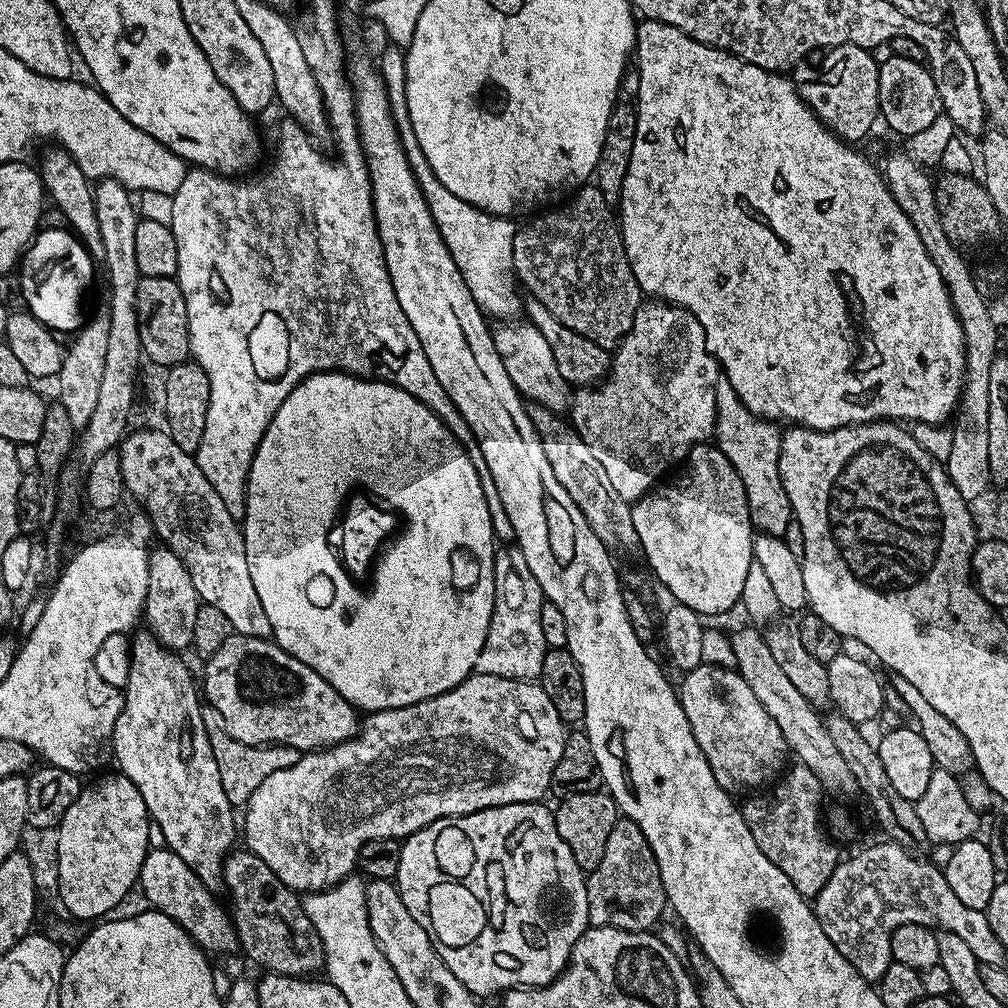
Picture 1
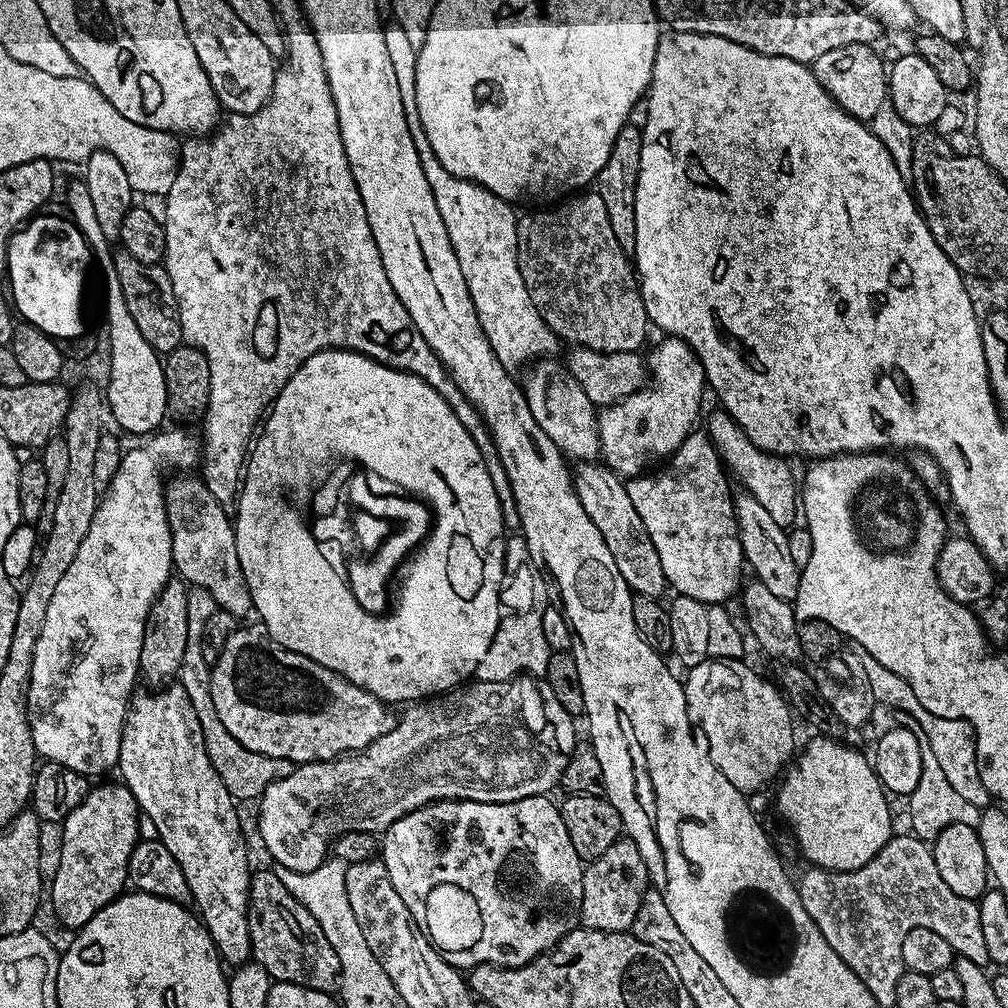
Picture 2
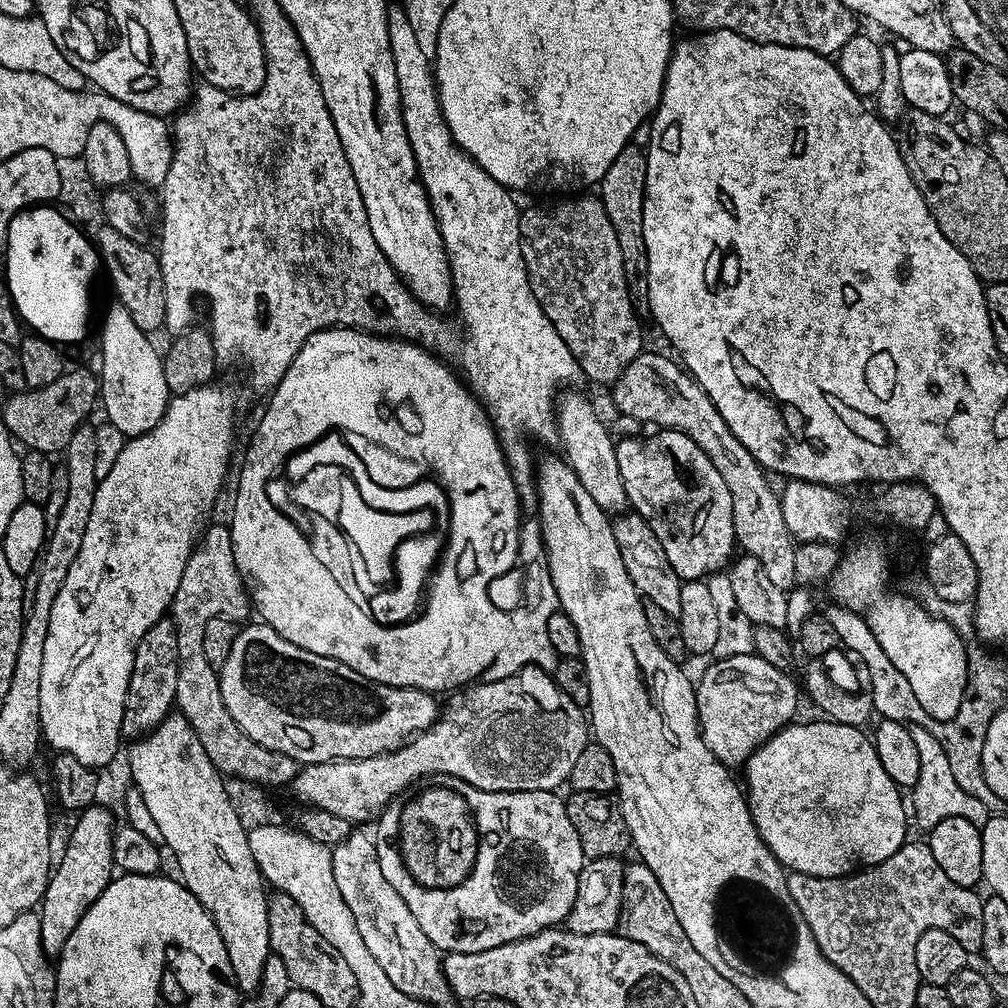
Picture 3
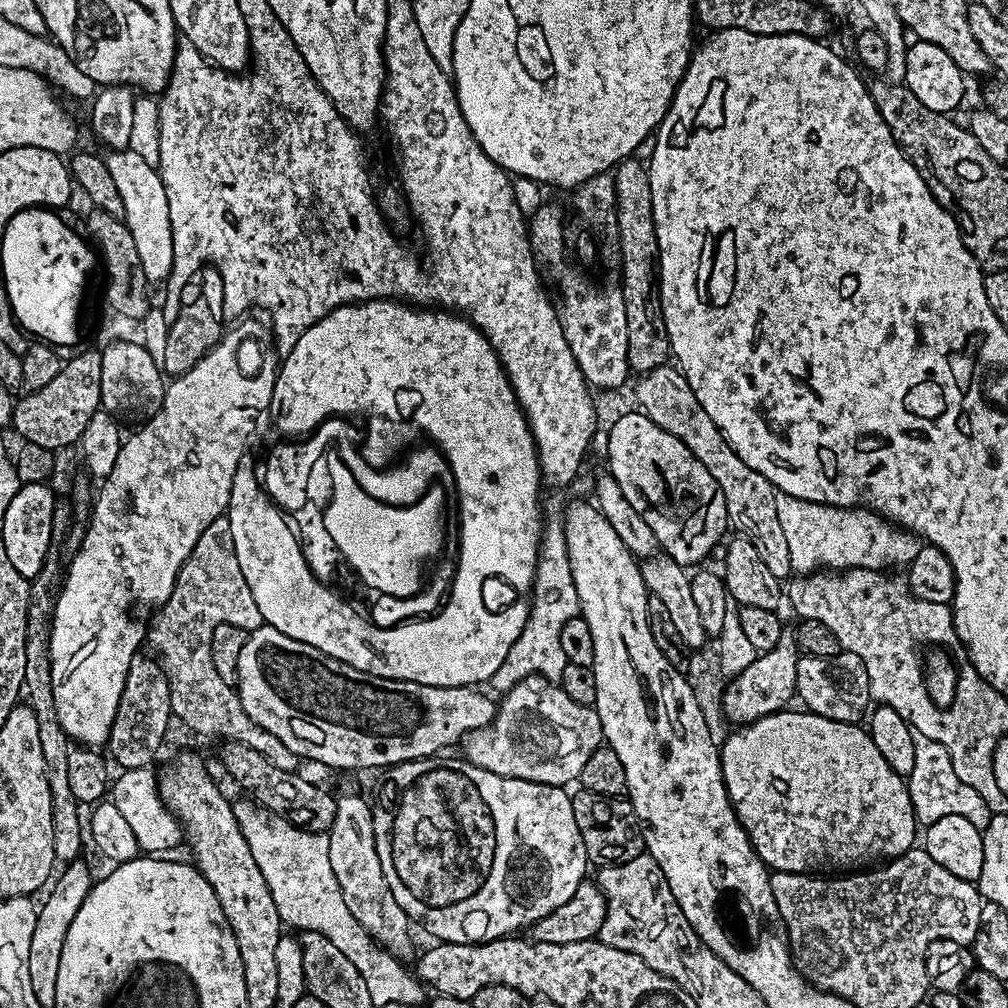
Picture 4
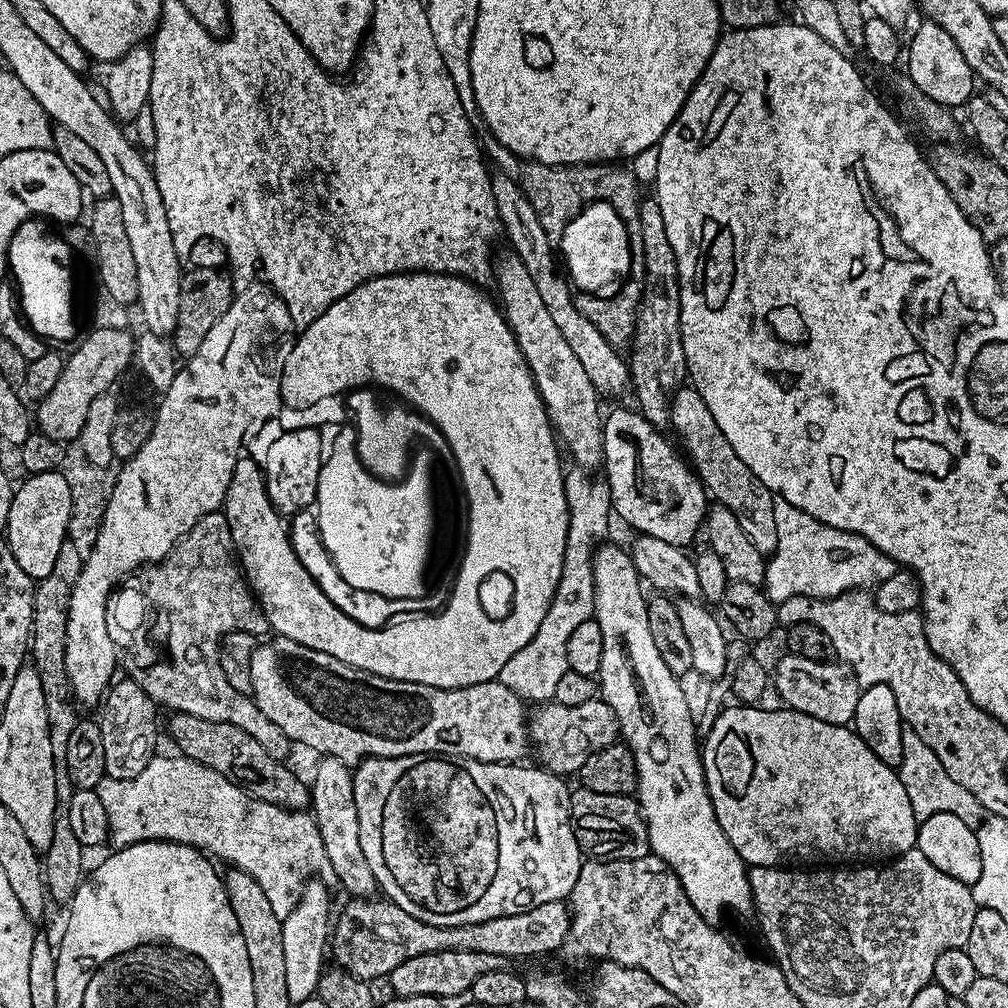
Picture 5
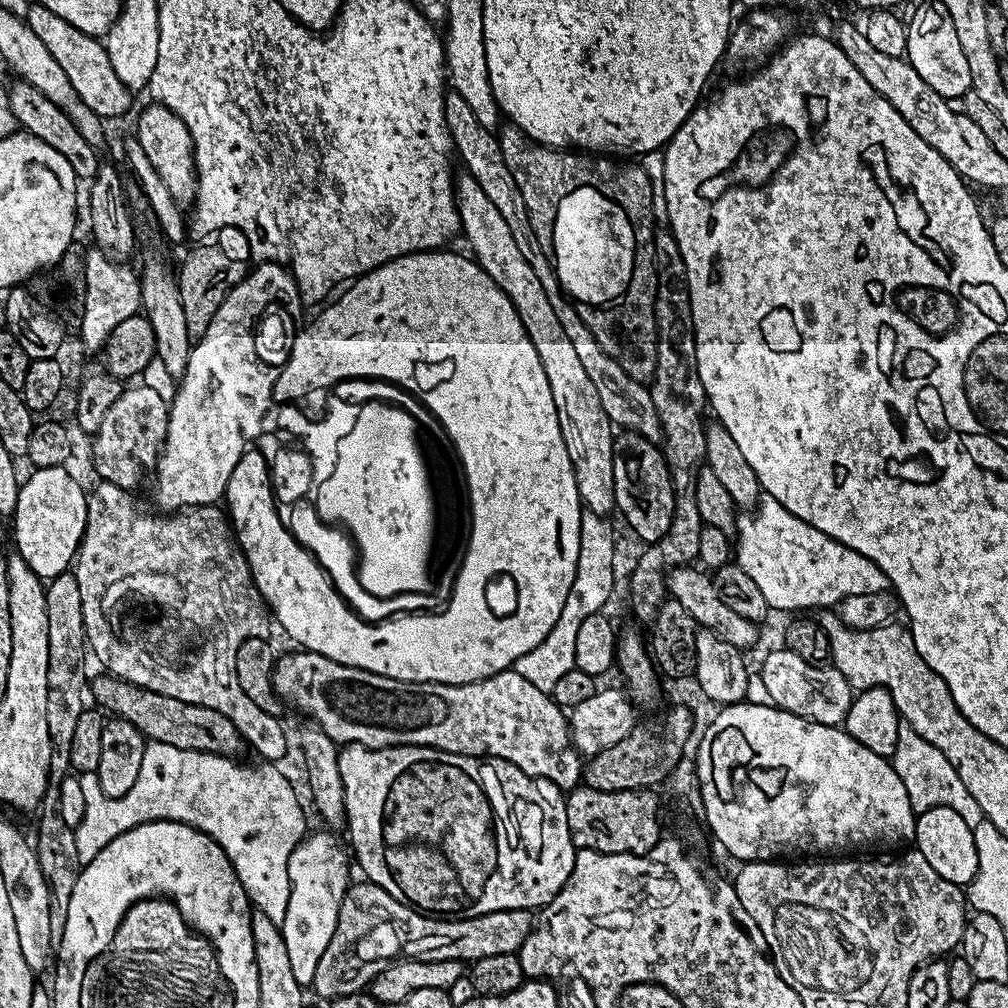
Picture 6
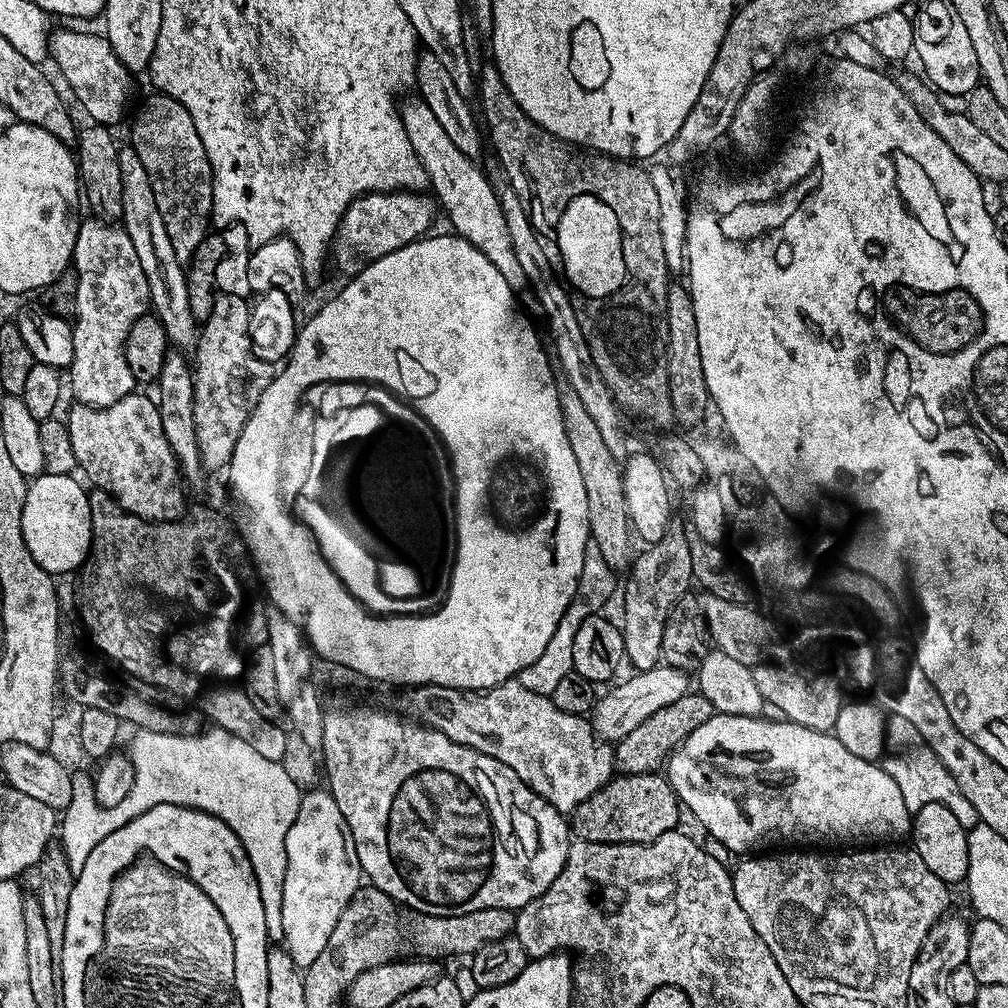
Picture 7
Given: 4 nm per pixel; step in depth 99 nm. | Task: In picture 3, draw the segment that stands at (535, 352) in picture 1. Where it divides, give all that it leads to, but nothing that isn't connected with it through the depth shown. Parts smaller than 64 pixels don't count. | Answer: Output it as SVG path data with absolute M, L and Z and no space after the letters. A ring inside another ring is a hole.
M570 390L563 393L557 401L556 431L558 441L564 447L563 459L578 474L578 482L590 493L590 498L606 513L620 514L629 507L626 486L622 482L622 470L618 470L616 444L610 433L609 425L596 418L591 399Z

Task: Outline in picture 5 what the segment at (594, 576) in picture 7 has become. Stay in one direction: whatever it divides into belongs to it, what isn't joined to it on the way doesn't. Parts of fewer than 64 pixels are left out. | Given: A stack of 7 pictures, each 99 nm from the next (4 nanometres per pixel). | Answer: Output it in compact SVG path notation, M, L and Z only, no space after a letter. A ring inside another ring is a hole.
M580 466L569 467L564 473L564 489L568 503L568 537L566 538L566 554L562 562L562 578L556 587L554 598L546 610L546 618L542 618L542 626L502 666L498 679L507 688L514 690L525 702L548 702L552 700L555 688L570 669L568 666L567 647L574 630L582 622L594 616L594 566L592 554L605 539L608 532L608 515L613 515L612 495L603 479L595 480L591 471Z

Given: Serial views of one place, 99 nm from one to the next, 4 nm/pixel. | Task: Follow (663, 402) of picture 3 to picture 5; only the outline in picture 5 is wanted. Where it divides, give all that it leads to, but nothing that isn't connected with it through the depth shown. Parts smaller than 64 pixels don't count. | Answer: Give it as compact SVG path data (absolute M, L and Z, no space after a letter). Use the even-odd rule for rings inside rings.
M681 386L676 389L670 401L670 424L673 429L676 427L681 442L688 450L687 457L711 499L726 506L730 514L738 518L742 530L746 530L746 538L754 542L759 552L770 554L774 551L778 546L778 511L774 493L753 474L746 462L742 462L742 458L738 458L738 454L734 454L734 446L730 446L730 442L726 442L726 434L718 430L718 422L714 422L710 406L702 402L702 394L698 394L696 388Z

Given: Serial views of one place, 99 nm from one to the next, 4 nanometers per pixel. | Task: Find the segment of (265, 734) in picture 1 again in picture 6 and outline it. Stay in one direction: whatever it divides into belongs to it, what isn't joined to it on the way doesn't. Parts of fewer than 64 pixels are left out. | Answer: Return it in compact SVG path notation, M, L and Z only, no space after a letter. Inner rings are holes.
M292 651L296 652L277 659L272 672L276 695L305 712L312 719L309 721L338 746L421 744L463 756L505 760L561 790L581 783L585 761L572 744L565 709L514 670L469 684L411 684L339 664L317 652Z

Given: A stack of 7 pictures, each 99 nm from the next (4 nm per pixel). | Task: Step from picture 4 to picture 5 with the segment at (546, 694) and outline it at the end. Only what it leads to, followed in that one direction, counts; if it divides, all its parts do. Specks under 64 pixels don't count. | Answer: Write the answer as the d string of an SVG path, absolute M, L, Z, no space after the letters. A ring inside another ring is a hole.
M597 698L582 702L582 706L562 706L555 702L544 702L536 713L528 716L528 738L541 765L557 774L579 773L582 762L591 752L602 750L617 743L618 725L610 705Z

